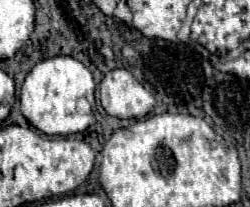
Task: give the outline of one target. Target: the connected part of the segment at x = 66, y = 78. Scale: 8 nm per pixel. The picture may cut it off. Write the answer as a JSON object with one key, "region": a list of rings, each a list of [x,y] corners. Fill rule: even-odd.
{"region":[[[55,56],[39,62],[21,88],[21,114],[37,130],[49,136],[67,136],[83,132],[94,119],[96,83],[91,72],[71,56]]]}

